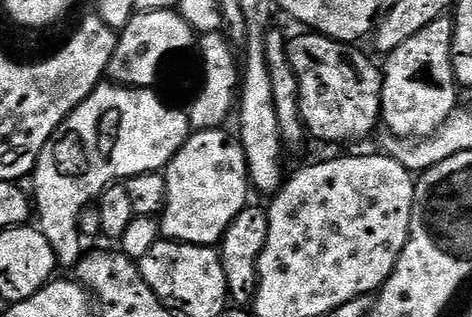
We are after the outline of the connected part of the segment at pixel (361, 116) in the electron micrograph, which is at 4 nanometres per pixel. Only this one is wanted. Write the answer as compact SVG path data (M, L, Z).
M301 32L301 37L292 37L288 42L288 58L294 67L300 92L300 114L305 130L320 141L360 141L375 131L381 124L380 96L382 95L382 69L352 43L335 41L320 33Z

